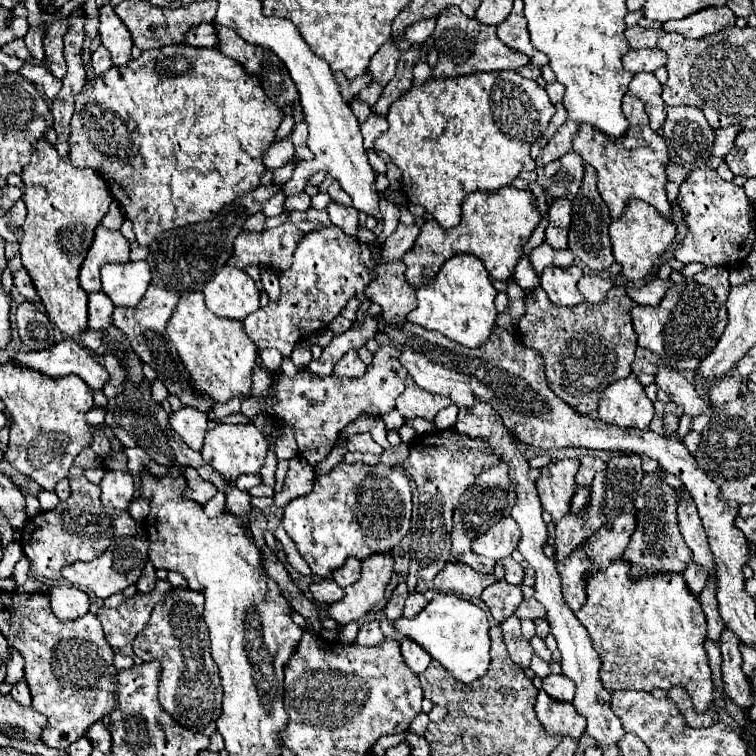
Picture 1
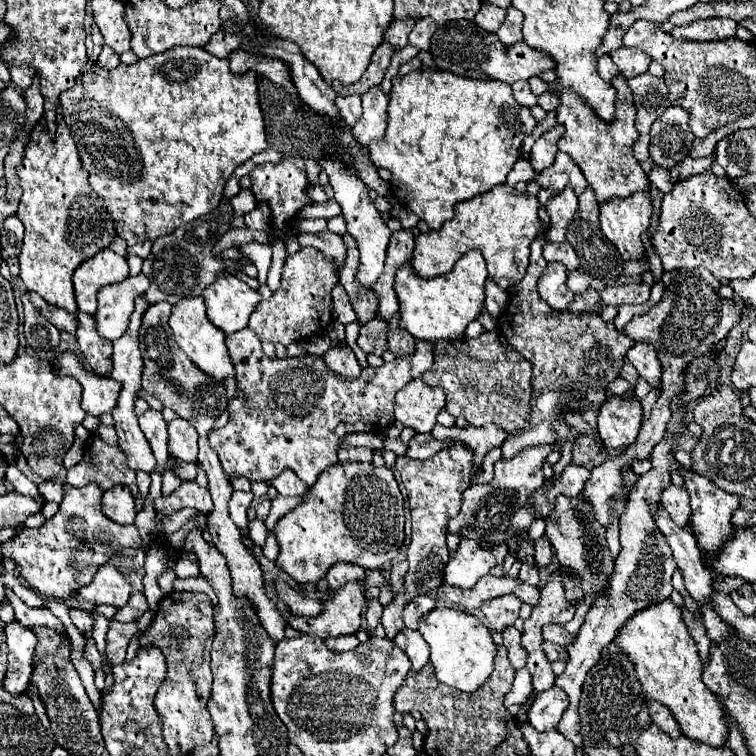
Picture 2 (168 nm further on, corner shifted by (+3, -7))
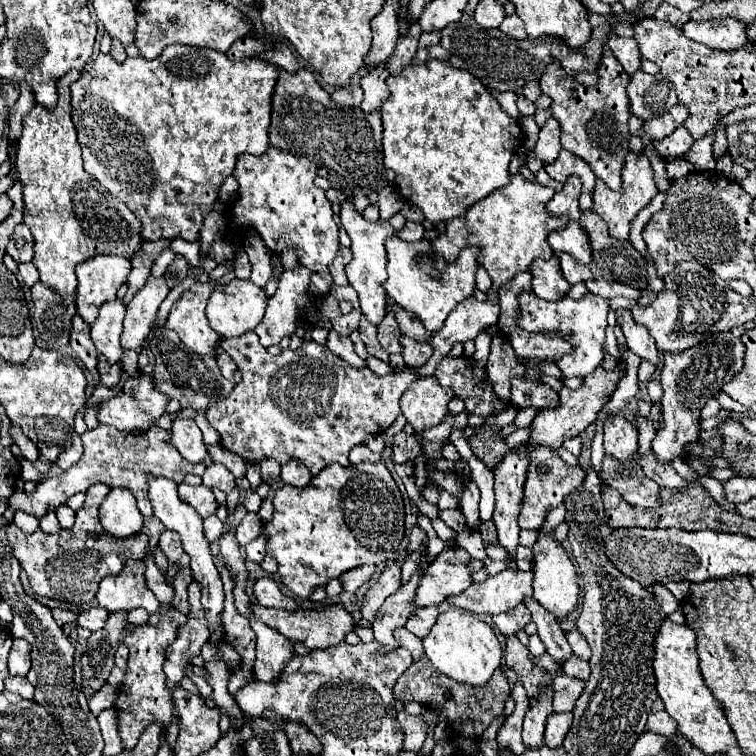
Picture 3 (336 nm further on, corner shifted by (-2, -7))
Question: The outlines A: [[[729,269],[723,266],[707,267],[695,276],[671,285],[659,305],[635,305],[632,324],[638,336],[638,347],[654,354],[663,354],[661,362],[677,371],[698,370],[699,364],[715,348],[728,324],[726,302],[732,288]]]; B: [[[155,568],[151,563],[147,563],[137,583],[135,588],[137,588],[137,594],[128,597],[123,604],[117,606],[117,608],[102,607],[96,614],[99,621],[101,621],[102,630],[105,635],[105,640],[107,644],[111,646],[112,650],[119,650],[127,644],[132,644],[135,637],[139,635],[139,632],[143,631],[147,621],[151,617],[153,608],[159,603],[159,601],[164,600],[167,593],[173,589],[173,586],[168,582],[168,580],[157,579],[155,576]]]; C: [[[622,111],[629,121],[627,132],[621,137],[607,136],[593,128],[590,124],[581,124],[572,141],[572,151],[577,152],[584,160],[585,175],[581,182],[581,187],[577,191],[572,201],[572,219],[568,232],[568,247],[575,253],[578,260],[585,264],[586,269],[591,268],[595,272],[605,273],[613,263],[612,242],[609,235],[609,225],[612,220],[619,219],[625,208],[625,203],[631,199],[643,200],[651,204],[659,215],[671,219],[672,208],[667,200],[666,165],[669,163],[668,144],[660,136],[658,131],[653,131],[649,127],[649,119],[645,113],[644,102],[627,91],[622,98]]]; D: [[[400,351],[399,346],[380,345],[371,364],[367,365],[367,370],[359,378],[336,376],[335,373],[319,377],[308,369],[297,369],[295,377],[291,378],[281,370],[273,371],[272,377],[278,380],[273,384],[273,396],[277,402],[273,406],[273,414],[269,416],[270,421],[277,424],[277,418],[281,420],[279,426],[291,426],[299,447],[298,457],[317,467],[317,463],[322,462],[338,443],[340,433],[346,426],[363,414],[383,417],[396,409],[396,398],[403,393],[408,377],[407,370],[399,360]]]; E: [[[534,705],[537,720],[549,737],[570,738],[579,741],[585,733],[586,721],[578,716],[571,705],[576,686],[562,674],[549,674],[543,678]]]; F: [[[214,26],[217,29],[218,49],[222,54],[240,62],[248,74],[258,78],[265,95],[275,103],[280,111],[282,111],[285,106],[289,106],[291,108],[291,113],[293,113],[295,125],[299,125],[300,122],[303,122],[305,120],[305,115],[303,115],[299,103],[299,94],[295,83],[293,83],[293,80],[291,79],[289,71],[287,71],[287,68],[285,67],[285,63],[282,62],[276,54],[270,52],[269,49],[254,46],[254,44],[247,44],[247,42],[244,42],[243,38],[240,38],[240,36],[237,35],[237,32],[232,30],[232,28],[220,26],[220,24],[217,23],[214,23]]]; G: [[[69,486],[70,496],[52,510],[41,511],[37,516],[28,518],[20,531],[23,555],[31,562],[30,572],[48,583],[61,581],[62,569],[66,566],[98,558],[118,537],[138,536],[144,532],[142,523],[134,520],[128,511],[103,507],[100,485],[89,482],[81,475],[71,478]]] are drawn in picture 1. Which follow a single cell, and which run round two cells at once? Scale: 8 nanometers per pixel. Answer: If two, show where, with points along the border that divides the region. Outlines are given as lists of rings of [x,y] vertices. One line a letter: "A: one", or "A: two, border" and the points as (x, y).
A: one
B: two, border (157, 579), (149, 591), (136, 594)
C: two, border (584, 163), (588, 163), (596, 171), (597, 191), (612, 219)
D: one
E: two, border (542, 690), (556, 701), (568, 701), (570, 703)
F: one
G: one

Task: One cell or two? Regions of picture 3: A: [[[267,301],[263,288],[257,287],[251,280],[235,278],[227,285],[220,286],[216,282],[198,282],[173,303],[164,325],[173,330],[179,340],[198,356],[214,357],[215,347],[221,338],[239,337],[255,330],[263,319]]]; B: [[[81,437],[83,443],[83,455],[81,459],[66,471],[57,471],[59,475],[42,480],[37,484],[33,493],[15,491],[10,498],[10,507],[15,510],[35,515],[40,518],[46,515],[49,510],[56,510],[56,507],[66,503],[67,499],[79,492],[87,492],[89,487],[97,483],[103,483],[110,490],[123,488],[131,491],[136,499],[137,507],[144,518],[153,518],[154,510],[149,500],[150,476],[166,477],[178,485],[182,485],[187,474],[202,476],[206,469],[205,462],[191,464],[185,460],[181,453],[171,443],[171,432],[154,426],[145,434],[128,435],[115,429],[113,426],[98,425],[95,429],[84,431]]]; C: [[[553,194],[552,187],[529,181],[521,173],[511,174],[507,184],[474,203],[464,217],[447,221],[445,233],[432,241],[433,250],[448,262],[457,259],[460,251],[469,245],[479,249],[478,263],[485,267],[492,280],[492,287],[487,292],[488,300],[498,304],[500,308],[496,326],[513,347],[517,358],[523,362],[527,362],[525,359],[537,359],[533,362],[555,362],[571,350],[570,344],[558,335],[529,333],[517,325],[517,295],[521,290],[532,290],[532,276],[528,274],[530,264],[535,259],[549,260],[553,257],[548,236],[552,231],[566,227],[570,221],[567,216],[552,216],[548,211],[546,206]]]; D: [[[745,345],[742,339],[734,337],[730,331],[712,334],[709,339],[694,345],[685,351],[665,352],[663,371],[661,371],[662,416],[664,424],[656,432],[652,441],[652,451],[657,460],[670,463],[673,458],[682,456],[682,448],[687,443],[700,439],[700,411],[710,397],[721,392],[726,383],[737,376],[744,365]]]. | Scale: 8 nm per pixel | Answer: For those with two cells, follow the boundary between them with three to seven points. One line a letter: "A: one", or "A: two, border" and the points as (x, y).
A: two, border (217, 285), (207, 298), (205, 315), (209, 325), (222, 337)
B: one
C: two, border (527, 272), (518, 272), (499, 287), (497, 291), (498, 303)
D: one

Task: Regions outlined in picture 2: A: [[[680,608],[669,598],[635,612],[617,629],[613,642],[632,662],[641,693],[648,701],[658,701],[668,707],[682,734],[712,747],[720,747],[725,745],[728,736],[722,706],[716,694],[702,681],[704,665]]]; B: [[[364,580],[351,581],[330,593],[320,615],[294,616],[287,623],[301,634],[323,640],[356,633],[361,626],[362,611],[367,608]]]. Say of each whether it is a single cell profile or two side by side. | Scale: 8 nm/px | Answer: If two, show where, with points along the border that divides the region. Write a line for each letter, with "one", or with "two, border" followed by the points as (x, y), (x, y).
A: one
B: one

